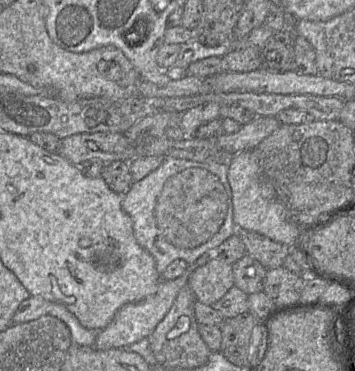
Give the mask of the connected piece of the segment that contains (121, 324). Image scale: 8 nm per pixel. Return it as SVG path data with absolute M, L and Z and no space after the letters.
M191 266L189 271L185 271L174 280L162 280L161 275L161 283L157 292L142 301L121 307L109 325L99 332L94 347L99 350L123 348L148 338L171 309L180 290L188 284L189 276L193 271L193 266Z

